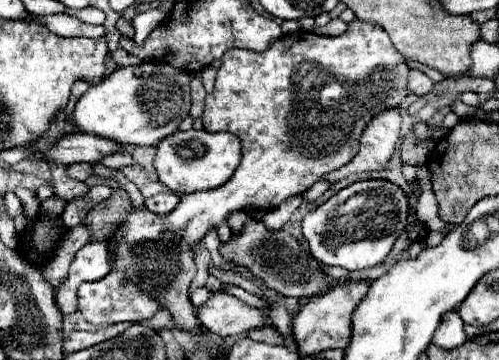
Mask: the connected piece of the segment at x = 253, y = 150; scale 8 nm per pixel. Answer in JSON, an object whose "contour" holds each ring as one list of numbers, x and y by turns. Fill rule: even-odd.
{"contour":[[359,19,349,21,347,31,339,37,323,37,311,31,299,31,293,35,283,35,263,53,229,49,221,57,215,89,205,97,203,127,213,133,235,133,243,145,241,165,225,185,213,191,183,195,177,209,167,215,157,215,147,209,127,213,117,231,109,235,111,243,115,245,115,267,123,267,131,273,133,281,143,283,149,295,159,299,163,309,167,309,175,321,183,325,183,331,199,344,204,344,204,335,195,317,195,307,187,297,191,279,197,273,193,255,195,243,199,243,211,227,225,223,227,213,233,209,275,209,287,197,303,195,325,173,347,165,359,151,359,137,367,123,385,109,401,107,409,95,407,75,409,65,405,57,393,49,385,29]]}

